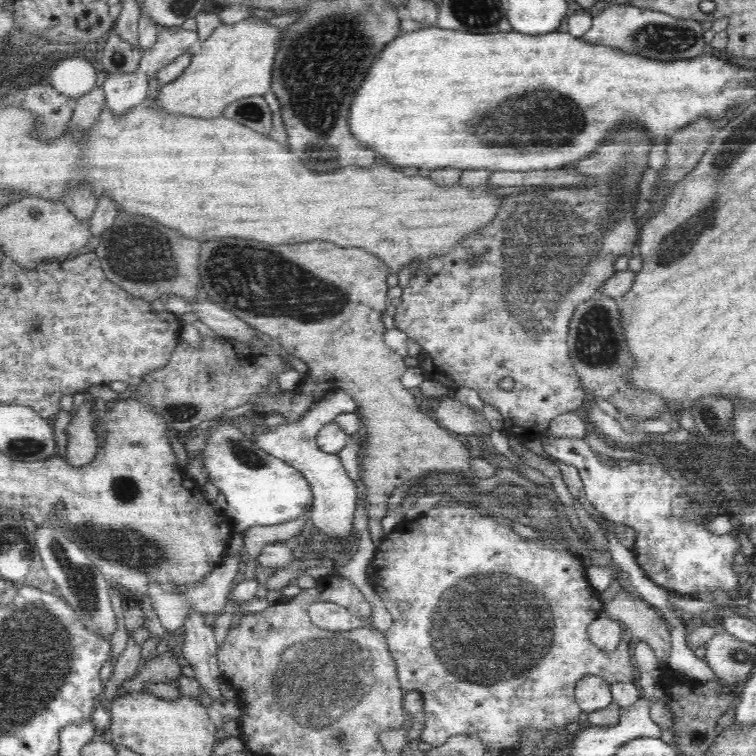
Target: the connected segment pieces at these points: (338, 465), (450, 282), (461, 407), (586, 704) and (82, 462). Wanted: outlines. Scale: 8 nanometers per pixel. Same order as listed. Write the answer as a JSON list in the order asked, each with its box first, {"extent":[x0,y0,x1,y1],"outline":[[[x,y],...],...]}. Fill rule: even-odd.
[{"extent":[246,389,360,554],"outline":[[[333,389],[325,392],[320,402],[312,406],[300,418],[292,421],[278,422],[278,426],[269,426],[264,422],[256,422],[254,430],[246,434],[247,440],[253,442],[258,448],[268,454],[282,459],[305,476],[313,492],[312,510],[308,520],[309,534],[306,536],[322,536],[317,538],[322,542],[330,542],[328,546],[334,554],[348,553],[358,542],[360,536],[354,530],[354,511],[357,505],[357,488],[348,477],[337,454],[322,452],[316,442],[318,430],[327,422],[332,421],[342,412],[356,412],[357,402],[347,390]],[[354,538],[357,542],[354,542]]]},{"extent":[393,120,654,442],"outline":[[[624,120],[624,122],[618,122],[618,126],[614,126],[614,130],[610,130],[602,140],[604,142],[600,144],[600,148],[594,150],[594,154],[590,154],[582,160],[576,160],[570,166],[564,166],[564,168],[572,168],[572,170],[588,176],[592,182],[590,186],[584,186],[584,184],[574,184],[574,186],[542,184],[542,186],[526,186],[526,190],[510,190],[510,194],[498,194],[500,196],[500,210],[490,224],[486,224],[484,228],[466,236],[446,256],[428,258],[428,260],[420,262],[420,268],[417,268],[415,277],[412,277],[409,284],[403,288],[402,302],[397,306],[393,316],[395,328],[405,332],[409,338],[421,346],[418,366],[424,370],[426,376],[430,374],[430,366],[432,366],[438,374],[452,378],[452,380],[438,380],[452,392],[462,386],[475,389],[484,404],[490,404],[499,410],[504,422],[503,431],[524,442],[544,435],[550,422],[558,415],[580,409],[584,400],[584,387],[575,373],[569,355],[567,336],[570,319],[581,302],[596,294],[600,286],[618,272],[618,266],[614,266],[614,263],[618,262],[618,258],[627,254],[634,254],[634,246],[638,246],[638,242],[641,241],[642,222],[639,216],[634,213],[634,208],[637,206],[636,198],[640,189],[641,178],[649,169],[650,151],[654,150],[654,136],[640,122]],[[470,254],[478,254],[482,258],[482,264],[480,266],[468,266],[468,262],[464,258],[468,258]],[[504,378],[514,380],[515,385],[512,390],[500,388],[500,380],[504,380]]]},{"extent":[427,396,492,435],"outline":[[[452,396],[440,401],[427,416],[432,417],[440,426],[455,434],[490,435],[492,430],[490,423],[480,411],[472,411],[472,407],[456,401]]]},{"extent":[575,675,613,712],"outline":[[[589,675],[577,682],[575,699],[582,712],[594,712],[613,703],[610,684],[599,676]]]},{"extent":[65,402,98,469],"outline":[[[84,402],[74,412],[65,434],[67,437],[65,460],[75,469],[89,466],[97,457],[98,440],[92,429],[92,411],[94,406]]]}]

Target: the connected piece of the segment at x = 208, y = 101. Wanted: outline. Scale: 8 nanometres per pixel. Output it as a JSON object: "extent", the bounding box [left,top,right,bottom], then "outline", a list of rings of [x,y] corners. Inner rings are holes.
{"extent":[160,20,284,118],"outline":[[[246,20],[238,21],[231,25],[220,25],[212,31],[212,34],[205,40],[205,42],[197,43],[195,47],[195,52],[191,56],[191,63],[186,67],[184,73],[181,77],[178,77],[176,81],[170,82],[168,85],[162,85],[160,90],[160,106],[164,107],[164,110],[168,112],[174,112],[174,115],[188,115],[194,116],[195,118],[218,118],[224,114],[224,109],[235,100],[239,98],[246,98],[248,96],[263,96],[271,91],[271,86],[273,85],[273,64],[274,55],[280,49],[278,44],[282,42],[282,36],[284,34],[284,28],[274,28],[270,24],[264,24],[260,20]]]}

